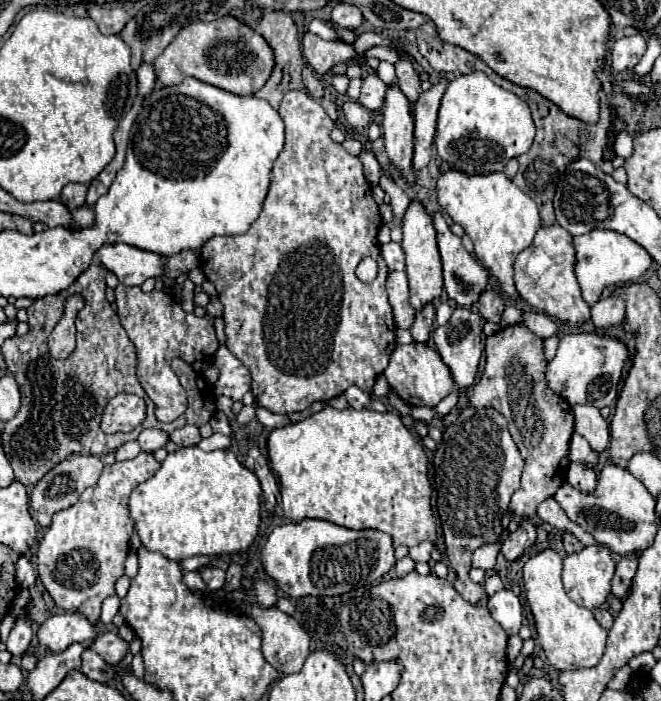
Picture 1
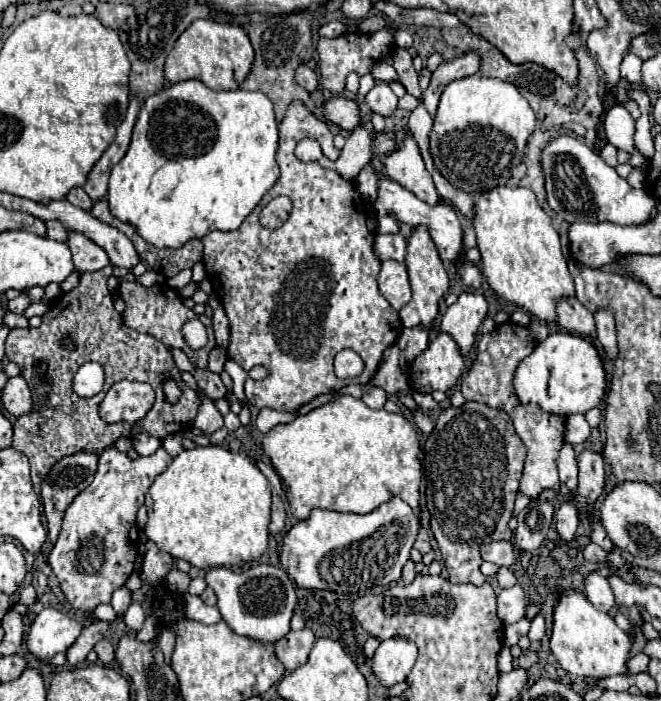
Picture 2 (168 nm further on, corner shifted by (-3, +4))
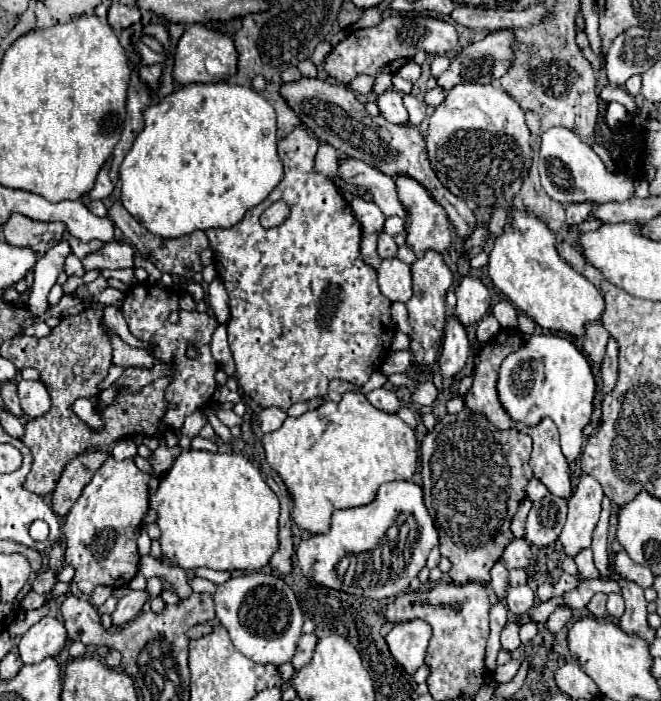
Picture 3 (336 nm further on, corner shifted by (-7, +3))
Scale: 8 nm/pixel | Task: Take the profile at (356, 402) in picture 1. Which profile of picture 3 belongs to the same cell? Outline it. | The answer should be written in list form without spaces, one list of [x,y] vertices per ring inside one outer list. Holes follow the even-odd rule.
[[[377,388],[377,390],[369,392],[369,394],[367,394],[367,400],[369,400],[375,408],[379,408],[379,410],[383,410],[383,412],[389,412],[389,414],[395,414],[395,412],[401,408],[399,398],[395,396],[395,392],[391,392],[391,390],[387,390],[387,388]]]

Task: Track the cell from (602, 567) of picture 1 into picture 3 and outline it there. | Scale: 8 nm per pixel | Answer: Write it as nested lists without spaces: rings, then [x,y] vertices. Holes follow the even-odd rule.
[[[609,594],[607,612],[609,612],[613,618],[621,618],[621,616],[623,616],[623,612],[625,612],[625,602],[621,600],[619,594]]]

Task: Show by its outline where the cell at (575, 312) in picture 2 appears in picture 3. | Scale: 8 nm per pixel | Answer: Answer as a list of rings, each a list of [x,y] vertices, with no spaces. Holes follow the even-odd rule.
[[[589,324],[583,338],[583,352],[589,356],[589,360],[599,368],[605,356],[605,346],[609,340],[609,332],[601,324]]]

